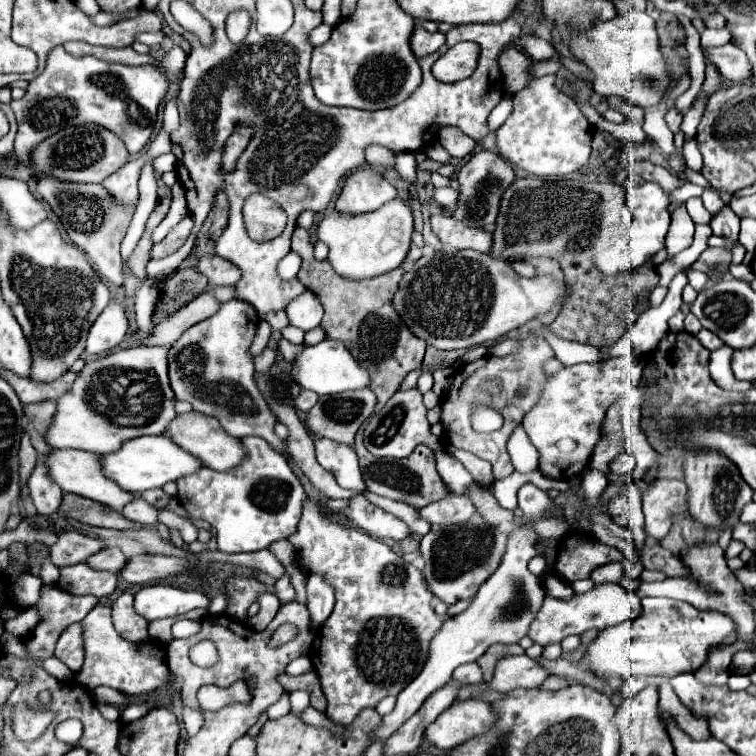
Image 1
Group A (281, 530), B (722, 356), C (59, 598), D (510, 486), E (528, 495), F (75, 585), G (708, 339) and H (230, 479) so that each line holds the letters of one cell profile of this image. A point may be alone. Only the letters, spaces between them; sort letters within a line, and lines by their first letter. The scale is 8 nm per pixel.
A H
B
C
D
E
F
G

